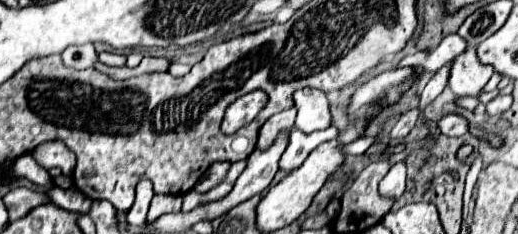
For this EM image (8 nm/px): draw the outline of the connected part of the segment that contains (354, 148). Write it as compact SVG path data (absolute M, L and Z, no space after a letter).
M363 136L363 138L359 138L357 142L353 142L353 144L349 144L347 148L345 148L345 152L349 152L349 154L353 154L353 156L359 156L359 154L363 154L371 144L375 144L375 140L371 138L371 136Z

